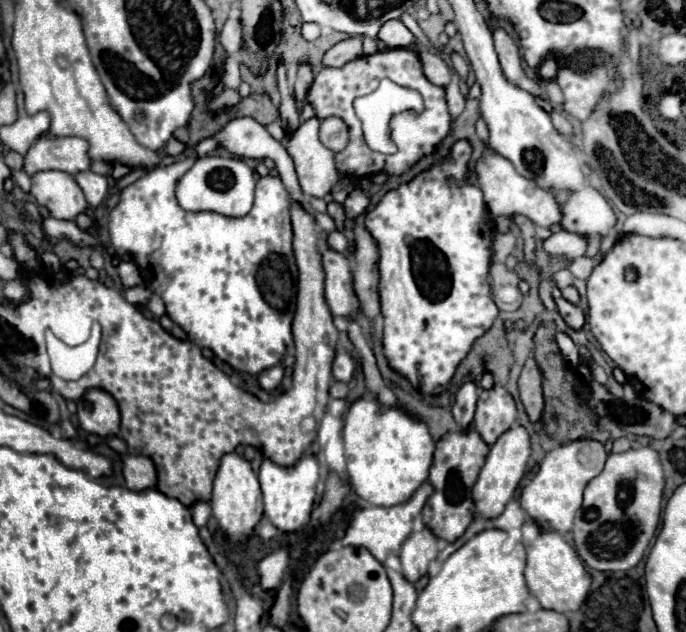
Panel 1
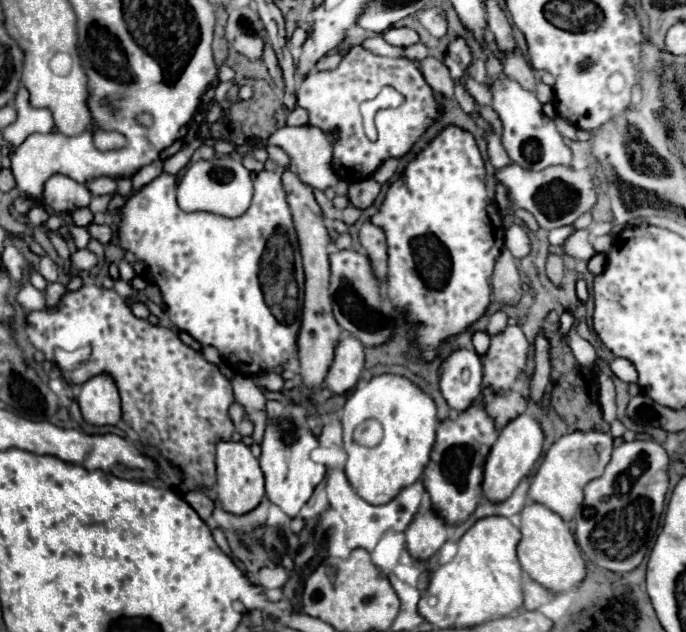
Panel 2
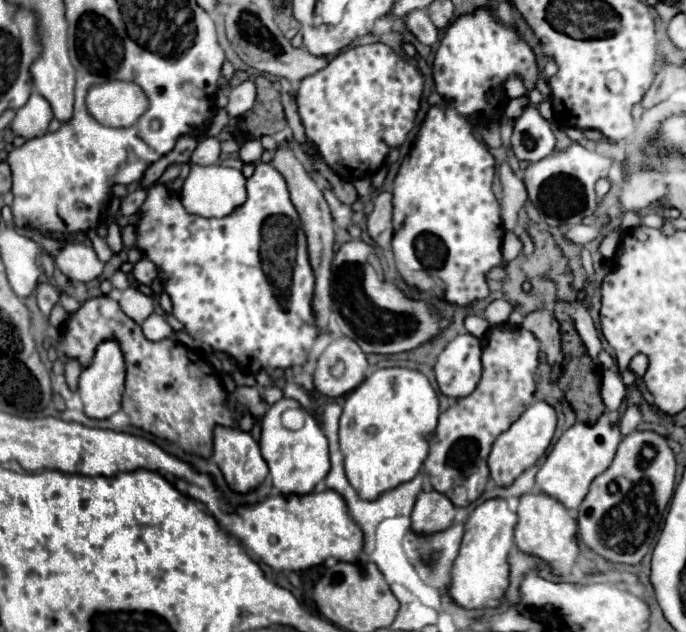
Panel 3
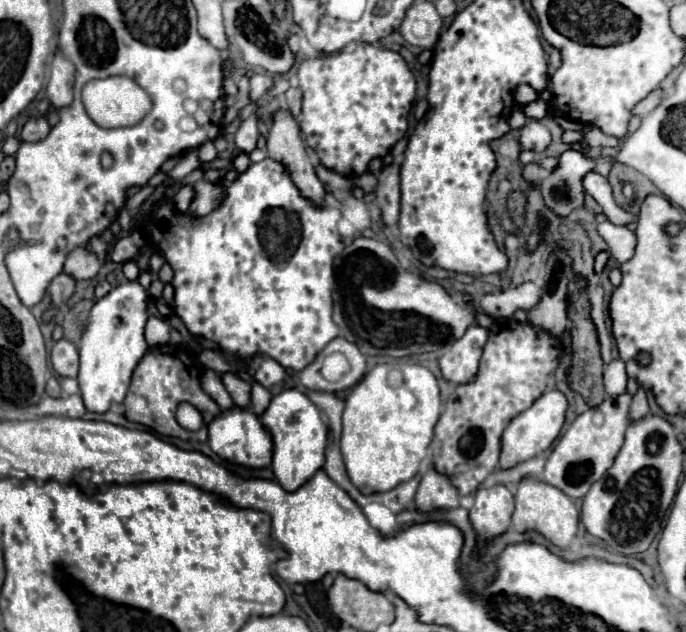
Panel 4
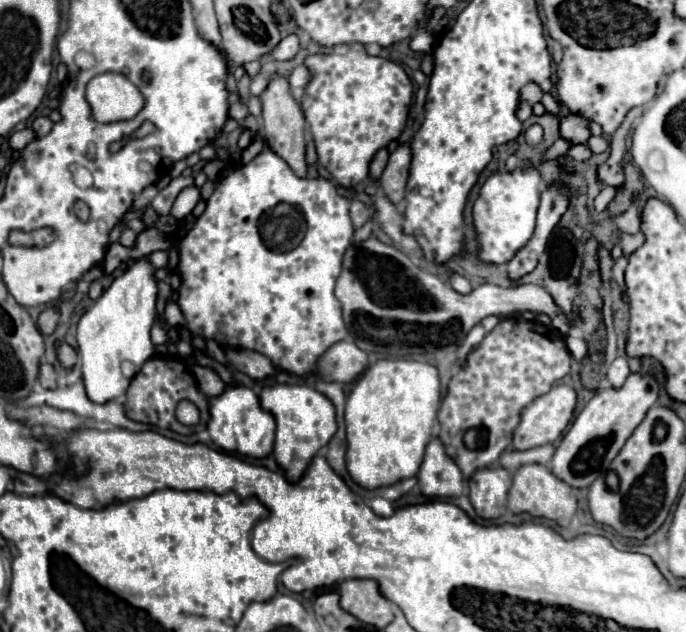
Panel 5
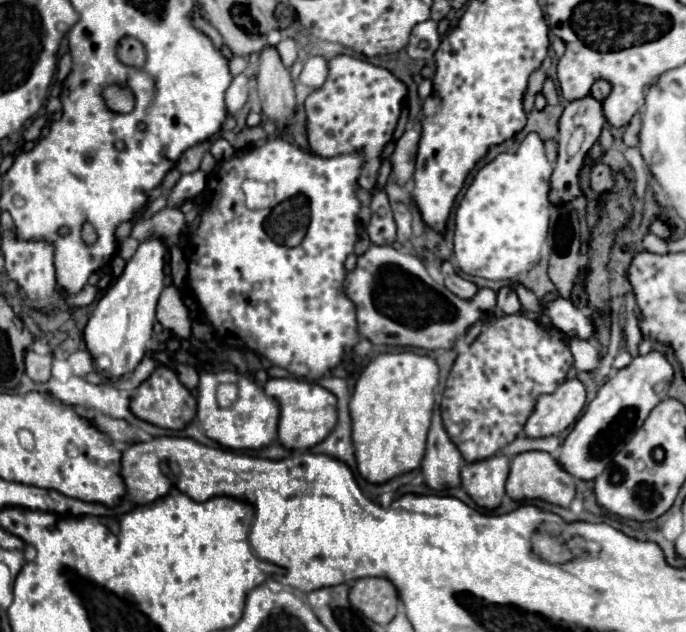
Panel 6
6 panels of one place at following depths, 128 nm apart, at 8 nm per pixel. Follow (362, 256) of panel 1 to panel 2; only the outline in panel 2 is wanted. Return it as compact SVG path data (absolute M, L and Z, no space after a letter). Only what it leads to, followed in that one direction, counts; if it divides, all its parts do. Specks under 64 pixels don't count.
M366 220L360 228L360 244L374 266L374 274L382 282L388 272L388 252L386 252L388 246L386 246L384 230L380 226L372 224L370 220Z

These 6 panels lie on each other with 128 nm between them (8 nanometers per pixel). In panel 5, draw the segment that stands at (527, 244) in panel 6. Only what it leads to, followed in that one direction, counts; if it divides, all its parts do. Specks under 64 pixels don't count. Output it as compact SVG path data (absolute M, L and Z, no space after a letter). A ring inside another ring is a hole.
M534 124L534 126L530 126L530 128L524 132L524 136L526 136L526 144L532 146L532 148L536 148L536 146L540 144L540 140L542 140L542 128ZM524 162L520 164L514 172L492 172L486 182L480 186L480 194L472 206L472 218L474 218L474 230L476 230L476 240L480 244L478 248L478 260L484 264L506 264L508 260L512 260L512 256L524 248L524 244L528 244L528 240L532 238L532 232L536 228L536 212L538 212L538 204L540 204L540 172Z

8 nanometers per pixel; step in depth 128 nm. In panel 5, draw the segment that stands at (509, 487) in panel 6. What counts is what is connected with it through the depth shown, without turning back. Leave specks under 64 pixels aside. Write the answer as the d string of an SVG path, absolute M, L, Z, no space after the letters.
M524 464L516 470L512 488L508 490L508 508L514 514L528 512L532 516L556 520L560 526L568 526L576 512L576 494L572 486L564 484L564 480L554 476L552 470L548 470L544 464Z

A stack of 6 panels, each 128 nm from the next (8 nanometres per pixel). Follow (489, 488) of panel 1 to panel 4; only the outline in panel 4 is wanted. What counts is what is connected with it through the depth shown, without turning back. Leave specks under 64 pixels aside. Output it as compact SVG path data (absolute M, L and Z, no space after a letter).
M550 390L544 392L528 410L520 412L504 430L502 436L502 452L500 452L500 466L510 468L522 460L528 460L532 456L542 454L552 446L552 442L558 438L564 420L566 420L566 410L568 410L568 400L560 390Z

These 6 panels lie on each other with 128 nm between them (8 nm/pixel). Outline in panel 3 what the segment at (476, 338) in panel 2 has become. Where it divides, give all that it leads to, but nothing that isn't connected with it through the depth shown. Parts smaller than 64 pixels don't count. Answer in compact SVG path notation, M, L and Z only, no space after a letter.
M476 315L467 316L465 318L464 324L466 330L470 332L470 334L478 336L478 338L484 338L484 334L486 334L486 330L489 328L488 322Z

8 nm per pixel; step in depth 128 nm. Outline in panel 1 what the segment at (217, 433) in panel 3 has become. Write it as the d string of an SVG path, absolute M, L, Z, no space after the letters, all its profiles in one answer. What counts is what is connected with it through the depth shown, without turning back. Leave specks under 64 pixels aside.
M228 452L220 458L220 468L214 480L214 492L210 504L212 504L212 514L218 520L218 526L226 532L230 540L240 542L248 534L252 534L254 526L260 522L264 514L264 506L262 506L262 490L260 490L258 476L244 456L236 452Z

